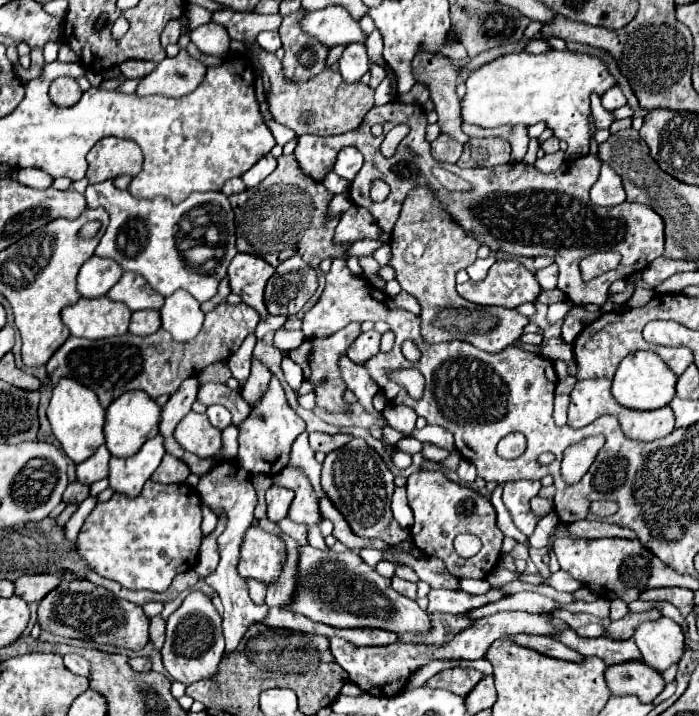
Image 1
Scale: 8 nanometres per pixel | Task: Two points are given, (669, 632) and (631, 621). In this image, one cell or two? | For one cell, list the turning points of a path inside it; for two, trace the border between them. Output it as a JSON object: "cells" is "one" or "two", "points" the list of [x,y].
{"cells":"two","points":[[632,638],[632,635],[634,634],[636,627],[639,627],[640,623],[655,621],[660,619],[660,617],[663,617]]}

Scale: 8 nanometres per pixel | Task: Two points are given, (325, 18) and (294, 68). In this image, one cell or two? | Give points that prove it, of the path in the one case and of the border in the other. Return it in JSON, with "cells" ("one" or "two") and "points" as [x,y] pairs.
{"cells":"two","points":[[309,12],[305,19],[301,20],[301,28],[308,35],[320,40],[329,48]]}

